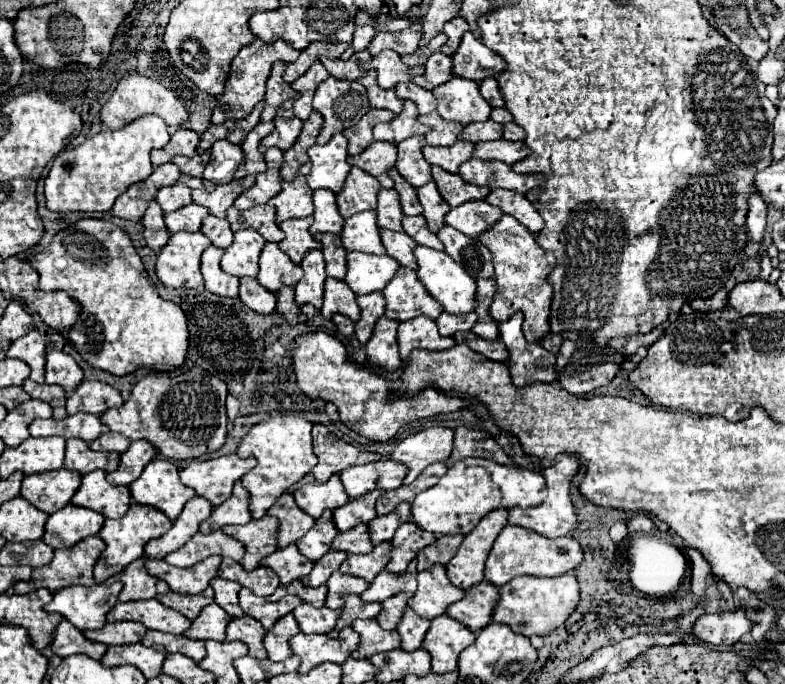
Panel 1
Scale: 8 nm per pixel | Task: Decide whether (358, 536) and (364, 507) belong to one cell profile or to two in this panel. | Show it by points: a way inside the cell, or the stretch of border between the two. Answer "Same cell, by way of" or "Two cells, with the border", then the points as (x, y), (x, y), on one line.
Two cells, with the border (339, 532), (347, 531), (348, 529), (351, 529), (352, 527), (355, 527), (357, 524), (360, 523), (367, 524)

